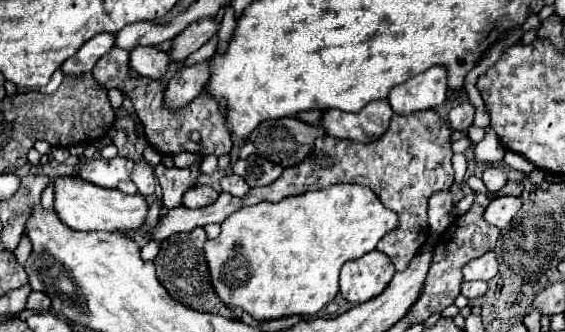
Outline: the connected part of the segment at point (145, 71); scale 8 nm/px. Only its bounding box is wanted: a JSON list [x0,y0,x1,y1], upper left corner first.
[129,47,171,79]

